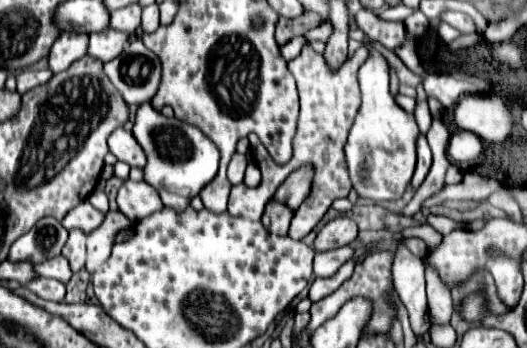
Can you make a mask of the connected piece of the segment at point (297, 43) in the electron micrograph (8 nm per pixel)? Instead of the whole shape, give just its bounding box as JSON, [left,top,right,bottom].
[280,37,306,61]

